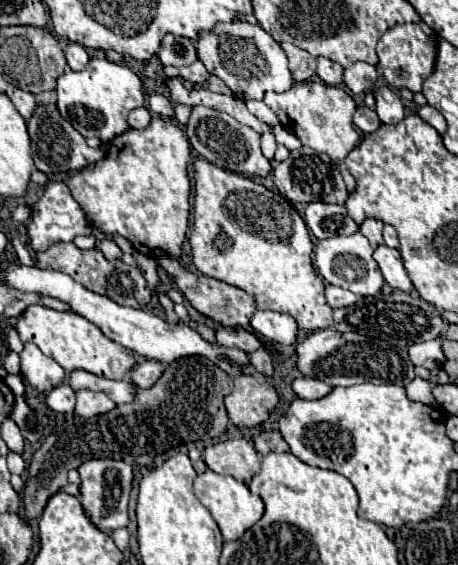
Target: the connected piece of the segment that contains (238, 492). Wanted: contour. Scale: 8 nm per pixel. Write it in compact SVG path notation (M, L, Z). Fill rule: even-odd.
M207 470L207 472L203 472L195 478L193 492L199 498L199 502L211 512L211 516L219 524L221 534L227 542L243 536L243 532L249 530L265 512L263 500L259 496L251 494L249 488L243 482L239 482L239 480L235 480L233 476L227 476L227 474L217 474L213 470Z

